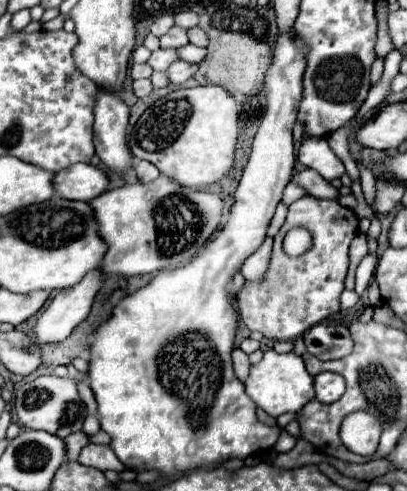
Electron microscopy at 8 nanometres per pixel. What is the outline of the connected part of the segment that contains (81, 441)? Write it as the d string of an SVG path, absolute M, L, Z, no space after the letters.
M78 431L78 433L70 433L70 437L64 439L64 443L66 443L66 461L76 461L80 449L88 443L88 437L82 431Z

